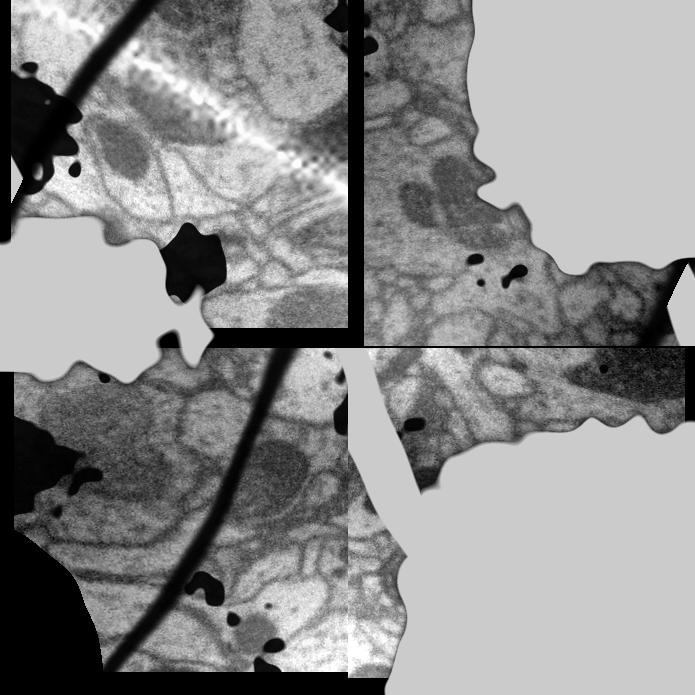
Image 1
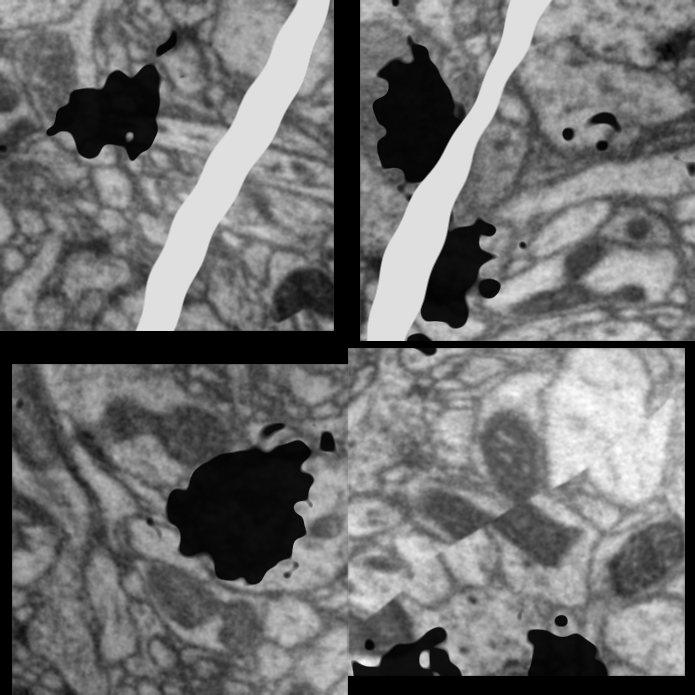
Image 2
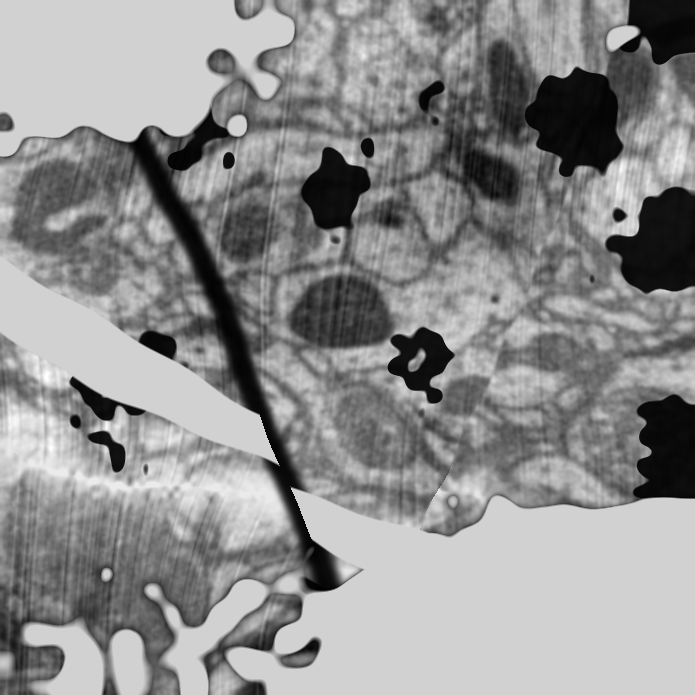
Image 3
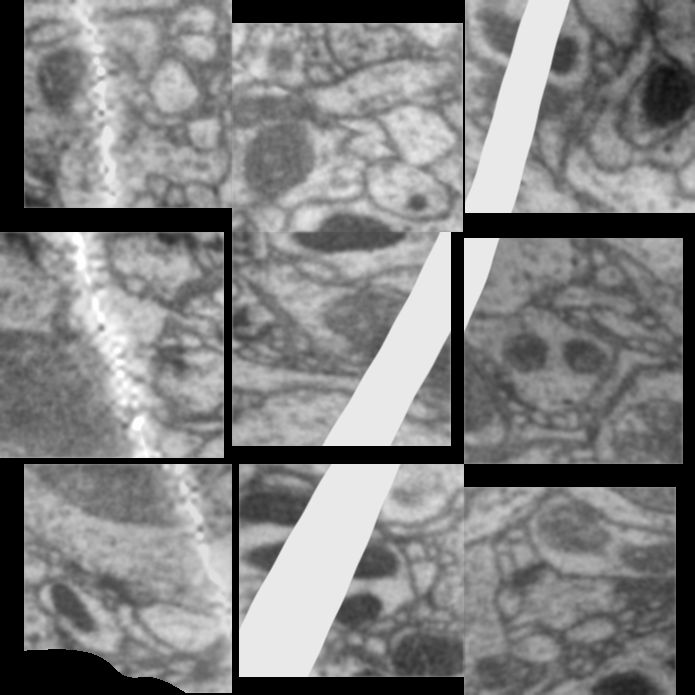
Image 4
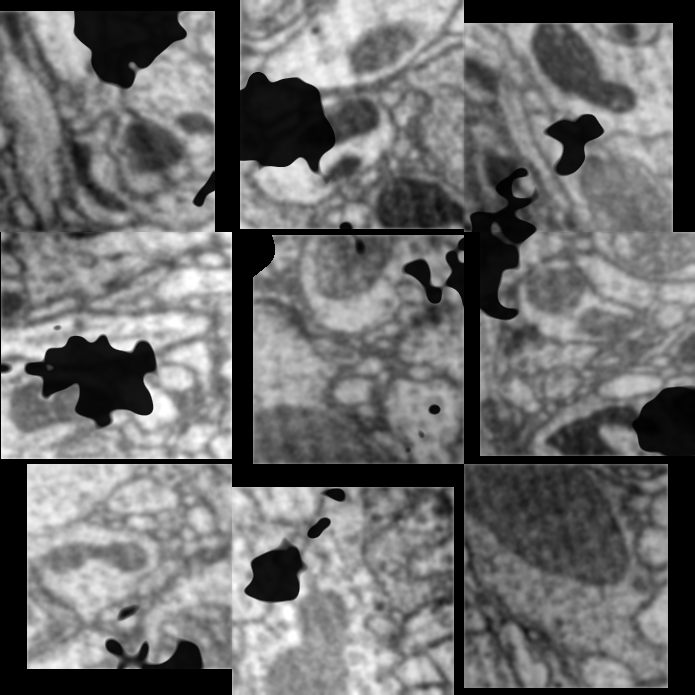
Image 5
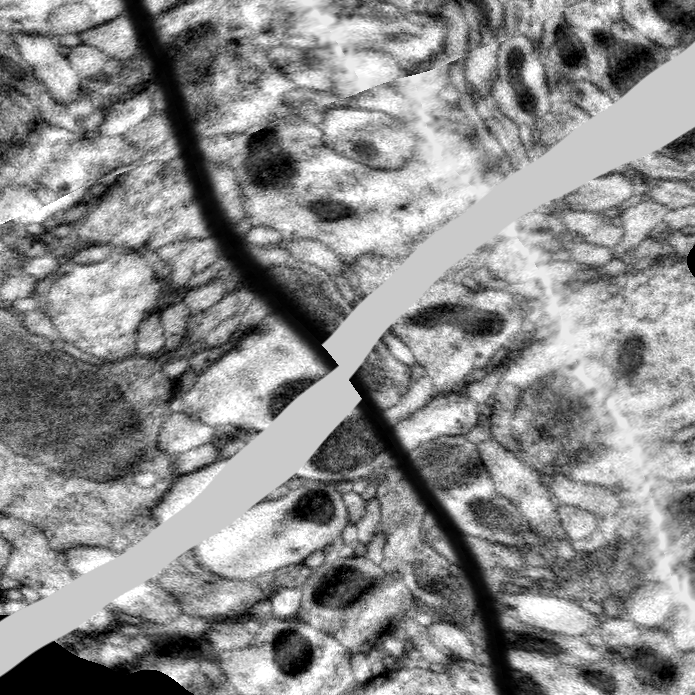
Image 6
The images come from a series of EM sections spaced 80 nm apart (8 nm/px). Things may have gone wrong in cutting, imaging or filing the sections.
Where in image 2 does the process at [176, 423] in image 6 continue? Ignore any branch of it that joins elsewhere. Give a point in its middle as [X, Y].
[567, 228]

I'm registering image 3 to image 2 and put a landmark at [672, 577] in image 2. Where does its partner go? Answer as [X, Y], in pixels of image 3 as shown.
[644, 116]

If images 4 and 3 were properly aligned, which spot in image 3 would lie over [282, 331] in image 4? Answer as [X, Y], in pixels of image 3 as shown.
[295, 425]

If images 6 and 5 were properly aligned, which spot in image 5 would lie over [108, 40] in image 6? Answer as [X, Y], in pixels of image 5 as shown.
[191, 361]

